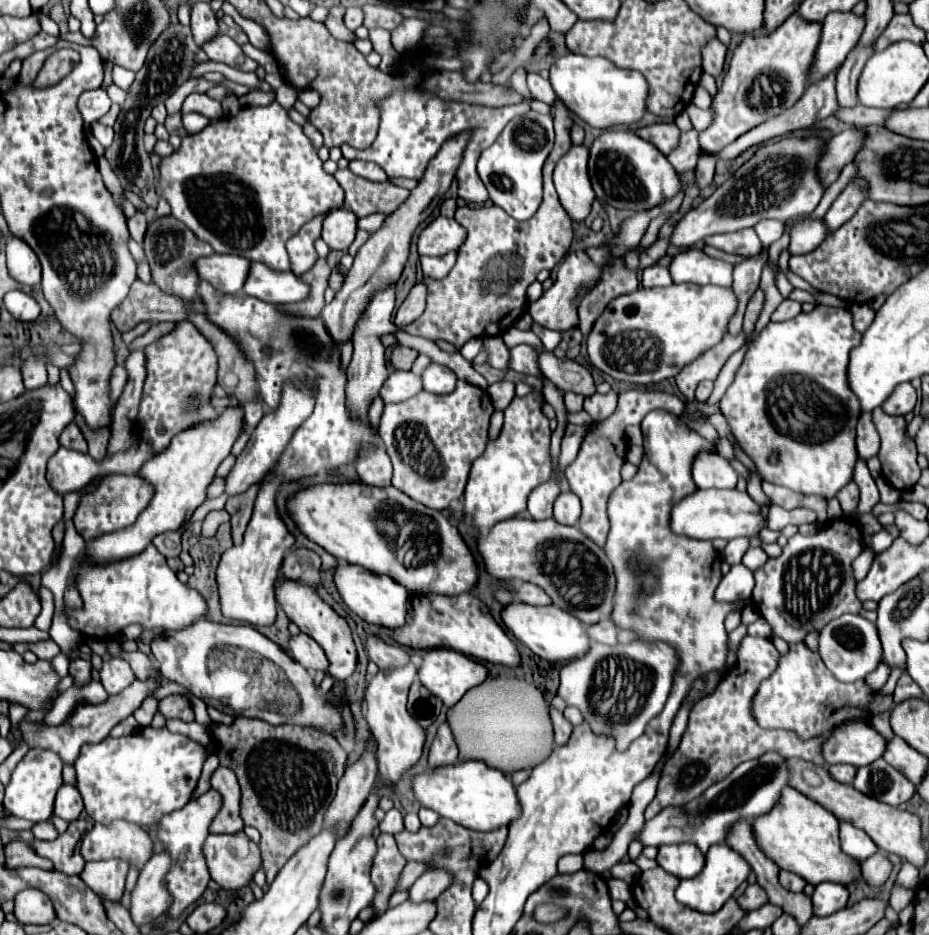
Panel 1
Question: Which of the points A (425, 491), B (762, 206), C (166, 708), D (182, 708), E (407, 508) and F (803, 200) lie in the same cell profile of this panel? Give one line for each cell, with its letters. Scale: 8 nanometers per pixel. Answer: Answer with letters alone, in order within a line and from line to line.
A
B F
C D
E

